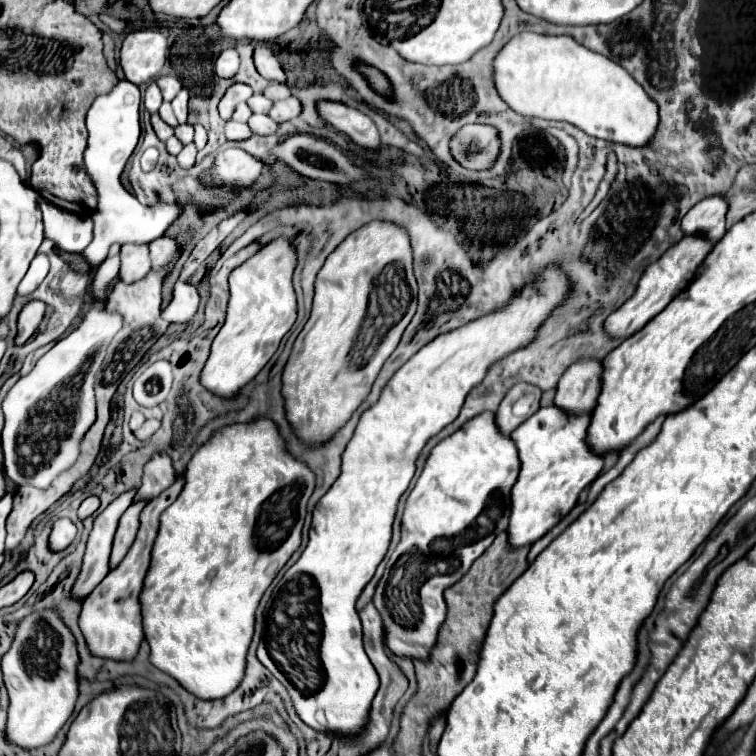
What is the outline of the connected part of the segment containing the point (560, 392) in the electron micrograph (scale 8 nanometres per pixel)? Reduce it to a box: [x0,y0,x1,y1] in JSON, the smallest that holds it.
[553,360,601,416]

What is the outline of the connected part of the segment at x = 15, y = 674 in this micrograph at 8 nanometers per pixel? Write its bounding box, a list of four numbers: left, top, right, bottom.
[1,610,79,750]

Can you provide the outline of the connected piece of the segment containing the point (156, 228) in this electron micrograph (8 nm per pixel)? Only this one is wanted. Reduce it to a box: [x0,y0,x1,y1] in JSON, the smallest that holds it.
[81,80,183,270]

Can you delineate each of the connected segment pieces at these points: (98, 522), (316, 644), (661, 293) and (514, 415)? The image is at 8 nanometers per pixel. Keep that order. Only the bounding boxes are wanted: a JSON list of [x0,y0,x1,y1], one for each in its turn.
[[73,490,135,600],[257,268,569,740],[605,236,713,340],[495,384,542,434]]

